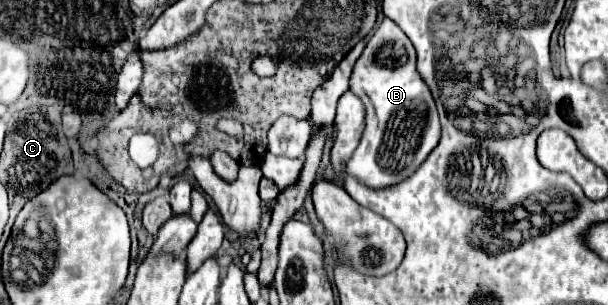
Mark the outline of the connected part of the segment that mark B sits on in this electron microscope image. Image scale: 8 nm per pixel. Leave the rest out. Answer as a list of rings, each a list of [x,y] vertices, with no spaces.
[[[385,18],[381,26],[375,30],[375,34],[371,36],[371,40],[367,42],[363,54],[355,62],[349,88],[365,106],[365,130],[345,172],[349,176],[353,174],[357,180],[361,180],[361,184],[369,188],[387,188],[387,186],[399,184],[401,180],[407,180],[423,164],[423,160],[431,154],[431,150],[439,144],[441,128],[439,128],[435,100],[427,84],[423,82],[421,74],[417,72],[415,48],[411,40],[405,36],[405,32],[393,20]]]

